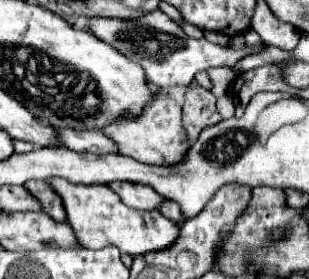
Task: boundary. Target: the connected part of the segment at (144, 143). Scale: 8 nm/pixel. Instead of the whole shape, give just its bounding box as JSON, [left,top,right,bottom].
[104,92,190,166]

